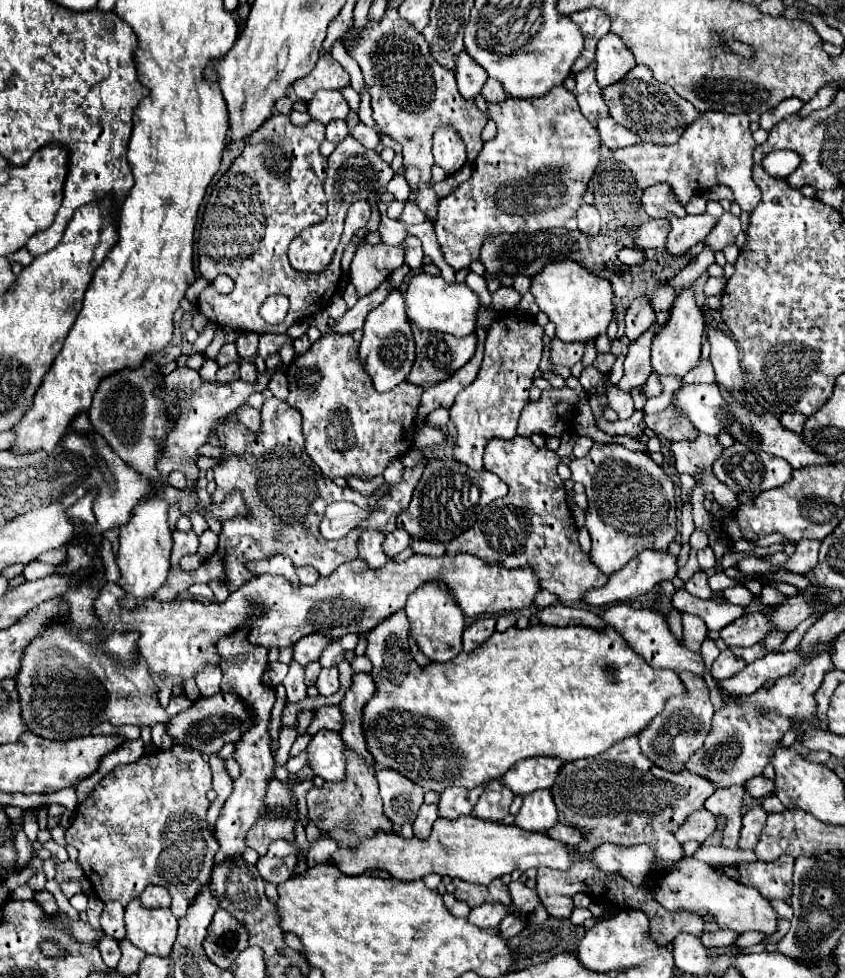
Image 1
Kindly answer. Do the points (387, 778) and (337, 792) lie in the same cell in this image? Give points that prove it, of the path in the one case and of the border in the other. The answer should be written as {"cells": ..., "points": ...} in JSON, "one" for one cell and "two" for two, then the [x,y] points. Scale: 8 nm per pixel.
{"cells":"two","points":[[375,770],[376,779],[379,787],[379,794],[383,801],[384,815],[386,815],[386,817],[388,817],[388,819],[392,821],[395,832]]}

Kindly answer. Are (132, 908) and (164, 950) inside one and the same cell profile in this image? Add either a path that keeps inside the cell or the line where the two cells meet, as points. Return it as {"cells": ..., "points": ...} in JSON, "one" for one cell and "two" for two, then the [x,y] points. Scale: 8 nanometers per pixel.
{"cells":"one","points":[[151,933],[161,937]]}

